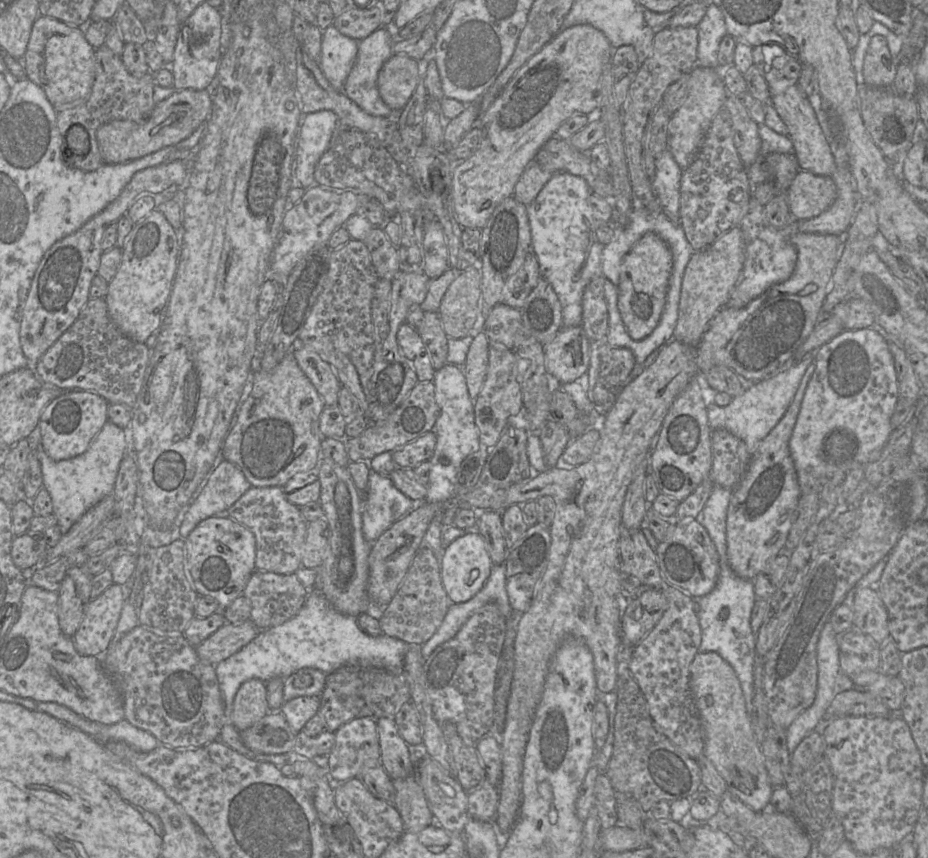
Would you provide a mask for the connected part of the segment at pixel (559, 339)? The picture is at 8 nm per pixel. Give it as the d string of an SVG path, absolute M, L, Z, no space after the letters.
M581 325L561 328L544 352L546 371L556 384L574 382L588 371L590 347Z

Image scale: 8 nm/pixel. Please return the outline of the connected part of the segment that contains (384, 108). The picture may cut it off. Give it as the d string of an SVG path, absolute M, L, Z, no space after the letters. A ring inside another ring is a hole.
M382 26L358 42L357 58L343 87L343 92L364 111L390 119L398 119L401 111L392 110L383 101L378 91L377 81L382 66L393 54L392 44L399 30L394 26Z

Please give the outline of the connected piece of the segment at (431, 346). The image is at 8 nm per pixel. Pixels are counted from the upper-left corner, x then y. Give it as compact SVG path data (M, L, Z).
M424 312L417 331L437 371L447 363L448 336L445 334L438 312Z

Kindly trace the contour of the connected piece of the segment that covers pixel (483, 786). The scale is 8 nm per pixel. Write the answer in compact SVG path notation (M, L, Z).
M485 779L477 788L468 792L468 813L470 819L492 821L499 801L498 786Z

